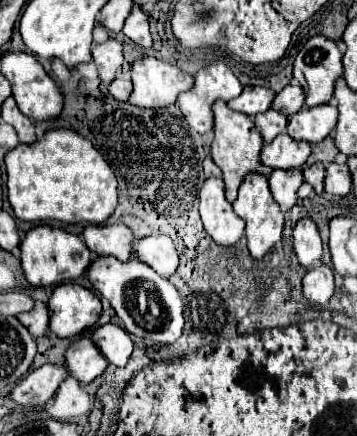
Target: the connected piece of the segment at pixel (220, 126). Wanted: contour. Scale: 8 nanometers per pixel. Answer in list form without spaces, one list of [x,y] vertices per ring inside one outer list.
[[[224,100],[214,102],[214,140],[212,140],[212,160],[222,170],[224,182],[226,182],[226,198],[232,202],[238,194],[238,186],[242,178],[248,172],[260,172],[270,174],[272,170],[260,162],[260,148],[262,148],[262,136],[254,126],[254,120],[250,116],[242,116],[240,112],[234,112],[228,108]]]

